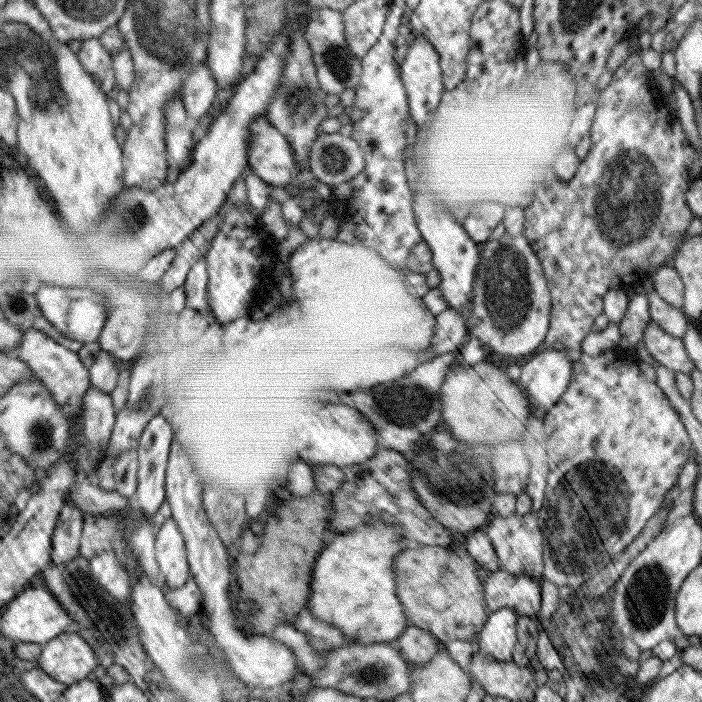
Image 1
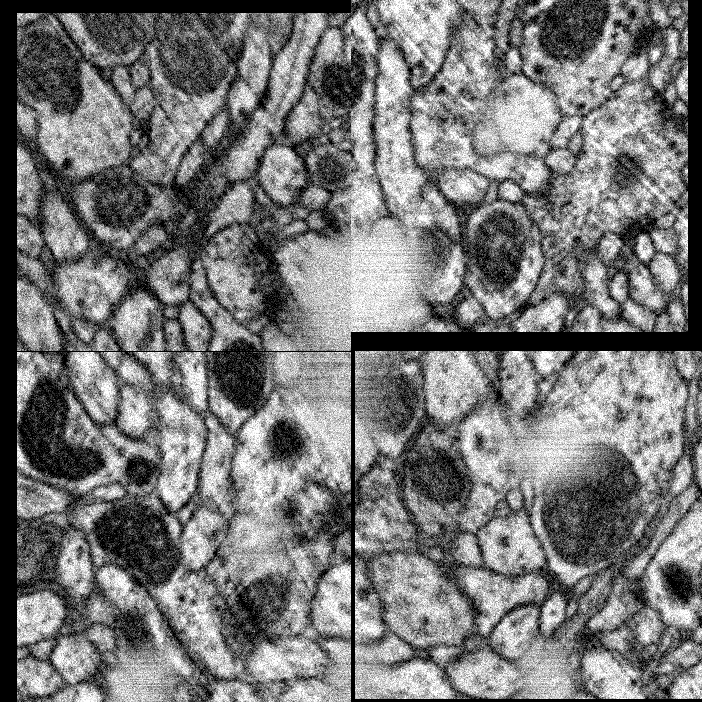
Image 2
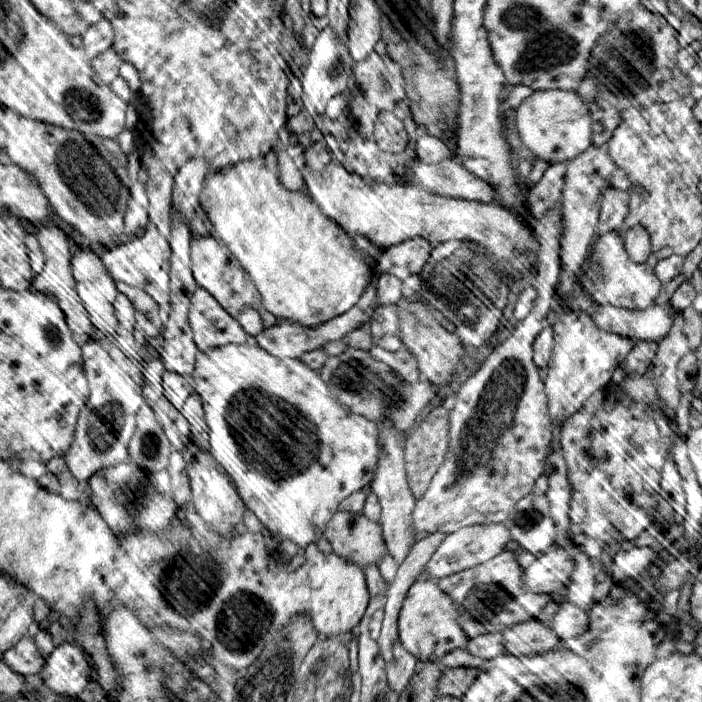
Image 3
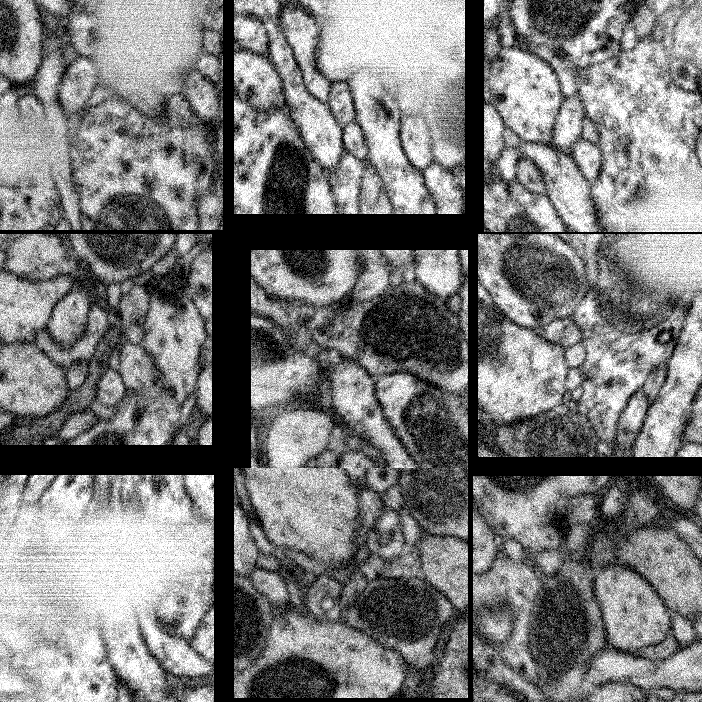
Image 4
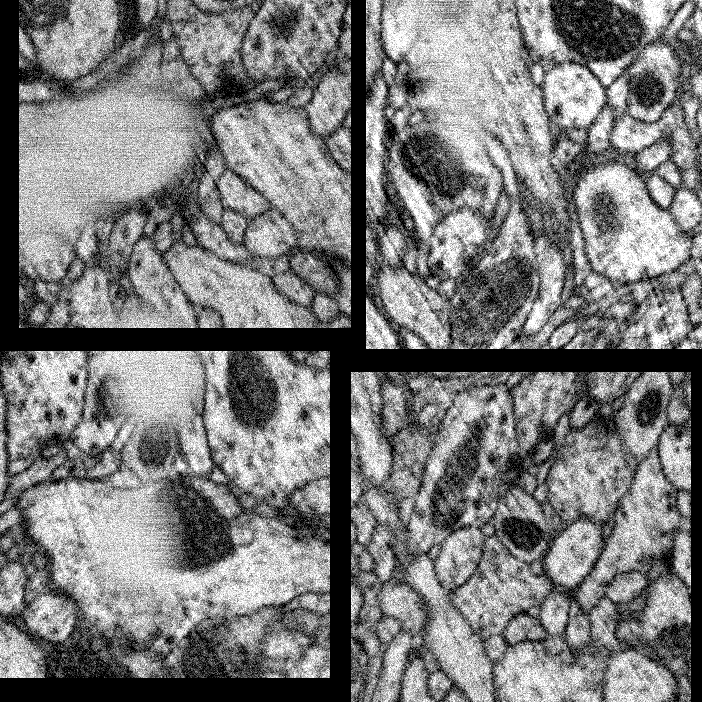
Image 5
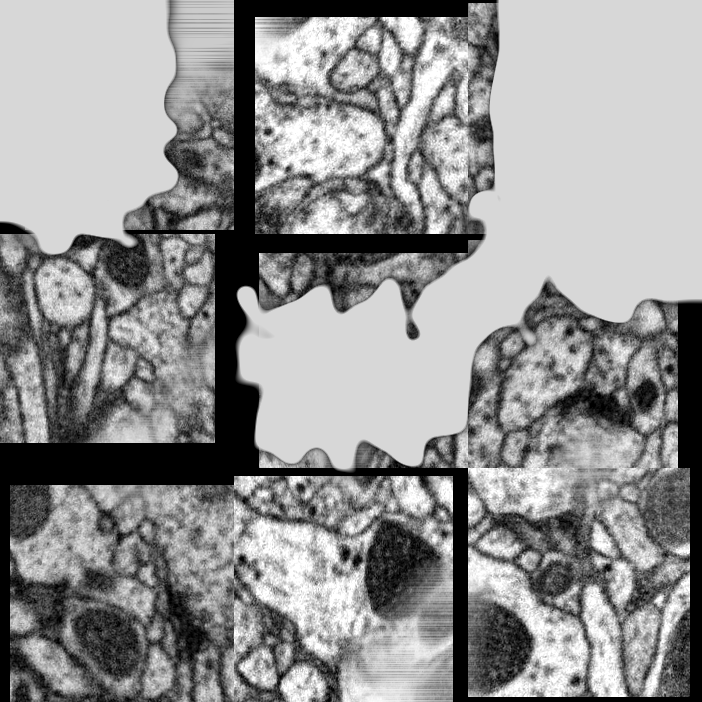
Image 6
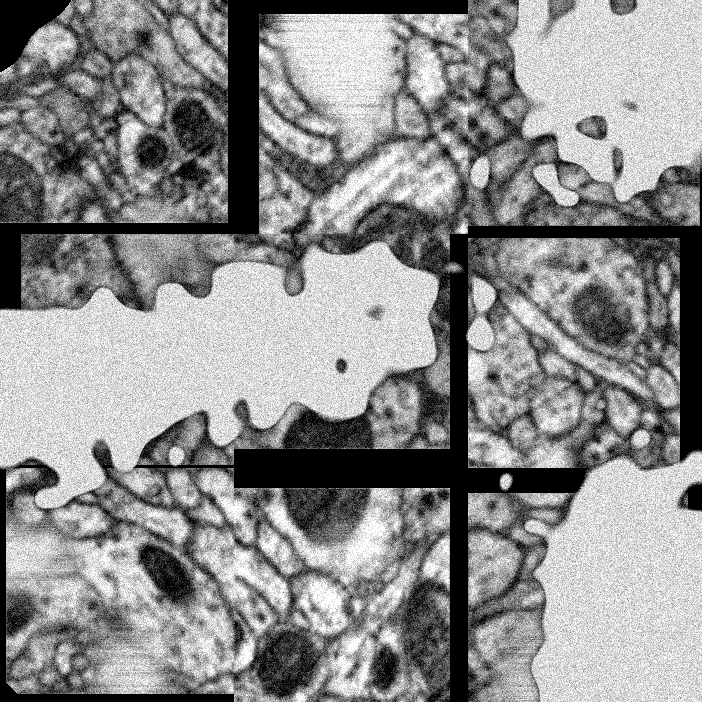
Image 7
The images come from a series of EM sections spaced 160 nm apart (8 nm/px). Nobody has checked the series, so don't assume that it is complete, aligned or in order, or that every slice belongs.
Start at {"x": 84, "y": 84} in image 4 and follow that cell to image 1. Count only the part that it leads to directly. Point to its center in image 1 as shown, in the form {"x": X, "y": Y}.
{"x": 544, "y": 378}

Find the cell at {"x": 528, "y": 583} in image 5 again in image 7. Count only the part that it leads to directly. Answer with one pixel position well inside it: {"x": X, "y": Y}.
{"x": 612, "y": 450}

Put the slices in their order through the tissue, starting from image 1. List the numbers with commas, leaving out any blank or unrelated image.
1, 2, 4, 7, 3, 6, 5

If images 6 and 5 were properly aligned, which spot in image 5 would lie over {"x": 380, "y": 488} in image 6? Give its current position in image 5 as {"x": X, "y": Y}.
{"x": 164, "y": 456}

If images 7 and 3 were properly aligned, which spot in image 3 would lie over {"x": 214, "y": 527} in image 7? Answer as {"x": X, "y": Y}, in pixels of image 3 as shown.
{"x": 119, "y": 364}

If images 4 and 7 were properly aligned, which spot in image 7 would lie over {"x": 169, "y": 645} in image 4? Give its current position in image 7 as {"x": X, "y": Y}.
{"x": 329, "y": 157}

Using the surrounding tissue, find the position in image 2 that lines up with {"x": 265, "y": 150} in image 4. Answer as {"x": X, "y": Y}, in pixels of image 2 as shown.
{"x": 32, "y": 362}

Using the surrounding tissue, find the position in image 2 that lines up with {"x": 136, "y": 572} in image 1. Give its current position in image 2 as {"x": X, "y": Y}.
{"x": 146, "y": 572}

